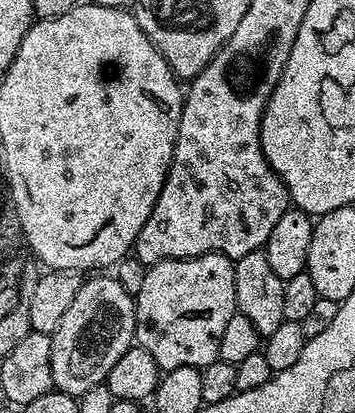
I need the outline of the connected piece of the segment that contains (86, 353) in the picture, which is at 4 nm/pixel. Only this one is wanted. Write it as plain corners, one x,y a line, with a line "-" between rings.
91,276
73,296
61,324
51,335
53,348
54,389
76,396
89,388
102,386
109,376
109,368
125,356
135,342
135,299
122,287
115,276

